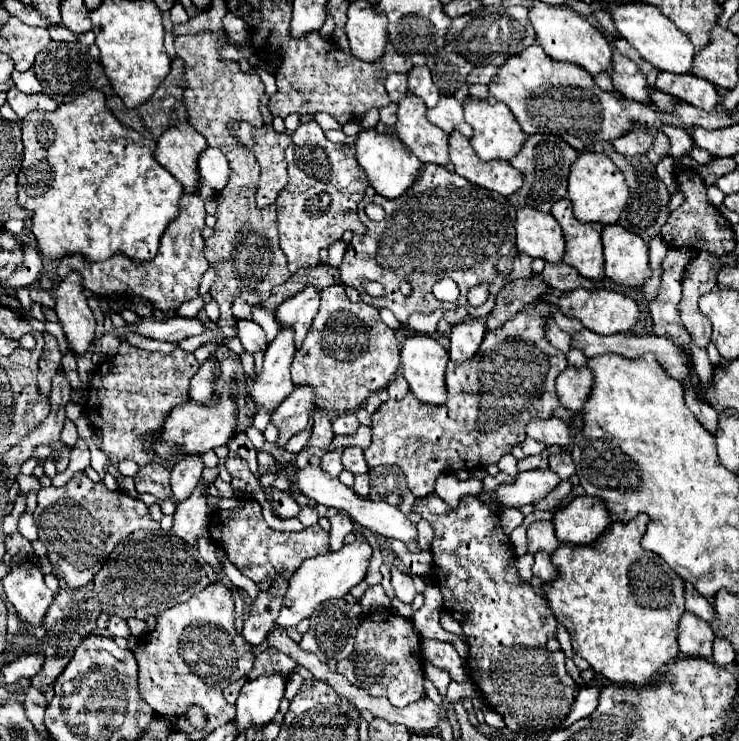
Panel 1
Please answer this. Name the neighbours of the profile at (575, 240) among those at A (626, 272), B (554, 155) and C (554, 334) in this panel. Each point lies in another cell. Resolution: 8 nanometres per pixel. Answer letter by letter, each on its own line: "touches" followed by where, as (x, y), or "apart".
A: touches (603, 254)
B: touches (555, 201)
C: apart

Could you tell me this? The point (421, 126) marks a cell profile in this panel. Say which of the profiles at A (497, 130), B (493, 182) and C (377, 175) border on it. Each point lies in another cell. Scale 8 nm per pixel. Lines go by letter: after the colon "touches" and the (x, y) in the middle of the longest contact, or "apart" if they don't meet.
A: apart
B: touches (447, 148)
C: touches (408, 147)

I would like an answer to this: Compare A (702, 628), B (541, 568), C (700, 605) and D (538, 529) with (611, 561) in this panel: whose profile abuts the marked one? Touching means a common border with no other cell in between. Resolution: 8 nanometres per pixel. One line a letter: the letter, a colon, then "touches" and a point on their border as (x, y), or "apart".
A: touches (677, 634)
B: touches (555, 570)
C: touches (683, 596)
D: touches (555, 549)

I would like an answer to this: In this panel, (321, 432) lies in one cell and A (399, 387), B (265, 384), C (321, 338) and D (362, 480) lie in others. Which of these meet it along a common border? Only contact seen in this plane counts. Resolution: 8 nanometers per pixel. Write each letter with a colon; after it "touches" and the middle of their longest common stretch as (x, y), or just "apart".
A: apart
B: apart
C: touches (321, 408)
D: apart

